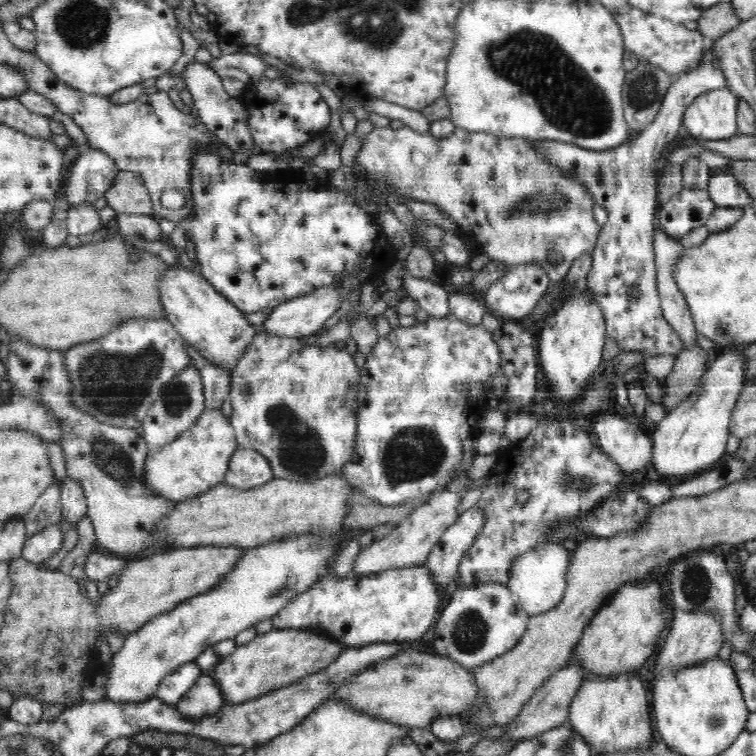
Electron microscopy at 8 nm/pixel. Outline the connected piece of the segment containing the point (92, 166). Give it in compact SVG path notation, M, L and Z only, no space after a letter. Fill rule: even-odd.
M88 144L80 146L80 150L64 182L64 197L69 207L83 202L94 203L105 196L119 173L115 162L102 150L92 149Z

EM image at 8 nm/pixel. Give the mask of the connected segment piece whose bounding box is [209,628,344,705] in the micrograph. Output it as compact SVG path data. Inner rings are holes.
M271 629L254 640L238 646L233 654L218 663L209 671L218 681L218 690L222 700L228 705L252 701L261 694L274 689L286 688L300 681L306 675L322 671L343 652L343 646L322 632L314 629Z

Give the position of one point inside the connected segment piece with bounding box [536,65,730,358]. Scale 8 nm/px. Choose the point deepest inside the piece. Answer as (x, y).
(622, 281)

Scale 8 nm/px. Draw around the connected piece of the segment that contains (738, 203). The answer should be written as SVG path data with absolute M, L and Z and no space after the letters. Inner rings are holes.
M718 168L712 172L707 191L718 208L744 210L754 200L726 168Z

